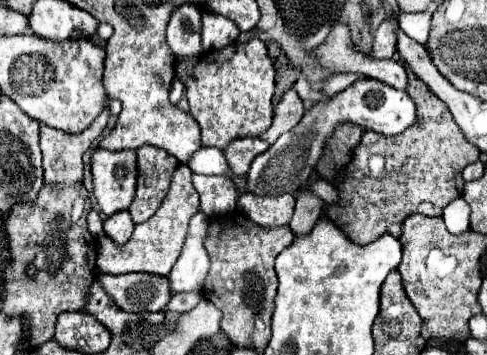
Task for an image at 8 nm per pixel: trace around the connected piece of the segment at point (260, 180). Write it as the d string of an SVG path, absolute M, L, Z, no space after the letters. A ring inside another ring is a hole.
M378 80L354 82L340 94L332 96L328 102L314 104L304 114L304 118L296 128L292 128L288 134L282 134L278 142L274 142L262 156L258 156L252 162L250 174L246 176L246 182L248 182L246 192L260 194L260 196L298 192L302 186L306 186L310 172L314 170L314 164L322 154L324 142L332 136L334 128L340 122L352 122L362 126L364 130L374 130L384 136L398 136L400 132L404 132L406 128L418 122L418 114L416 114L414 100L404 90L394 90Z

